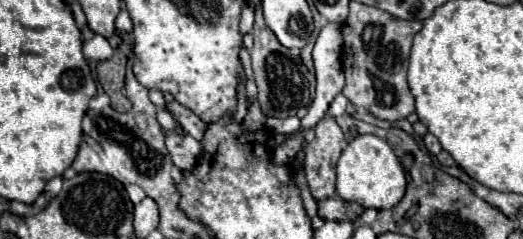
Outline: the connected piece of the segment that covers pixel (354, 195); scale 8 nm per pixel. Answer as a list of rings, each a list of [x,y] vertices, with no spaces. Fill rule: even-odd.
[[[359,136],[343,150],[337,162],[337,194],[347,202],[359,202],[363,208],[393,208],[405,194],[405,172],[387,144],[377,136]]]

